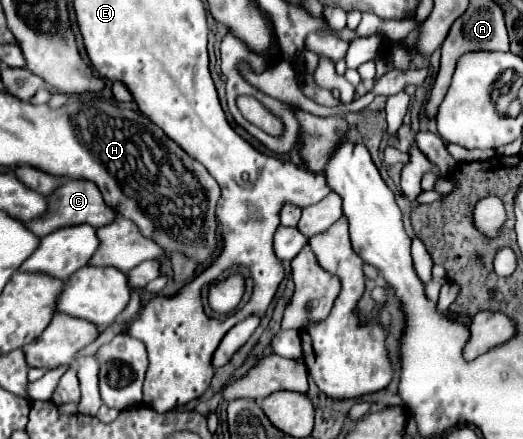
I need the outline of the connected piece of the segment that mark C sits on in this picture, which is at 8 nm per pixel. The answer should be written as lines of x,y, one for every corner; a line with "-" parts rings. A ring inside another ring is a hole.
70,179
64,185
60,185
60,189
56,189
56,193
50,195
48,199
48,211
38,217
36,221
26,223
38,237
44,237
60,227
68,227
68,225
76,225
76,223
88,223
96,229
112,223
116,219
116,209
106,205
106,201
102,199
102,193
98,191
98,187
92,181
86,179

